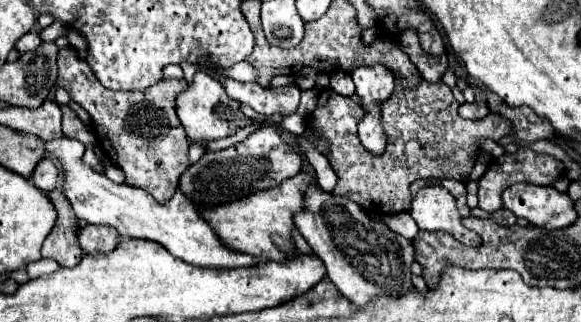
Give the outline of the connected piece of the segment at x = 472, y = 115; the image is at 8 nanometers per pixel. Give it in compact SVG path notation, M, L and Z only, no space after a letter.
M486 91L479 92L475 95L475 103L471 105L461 105L459 107L459 115L463 119L483 119L489 115L489 107L487 103Z

